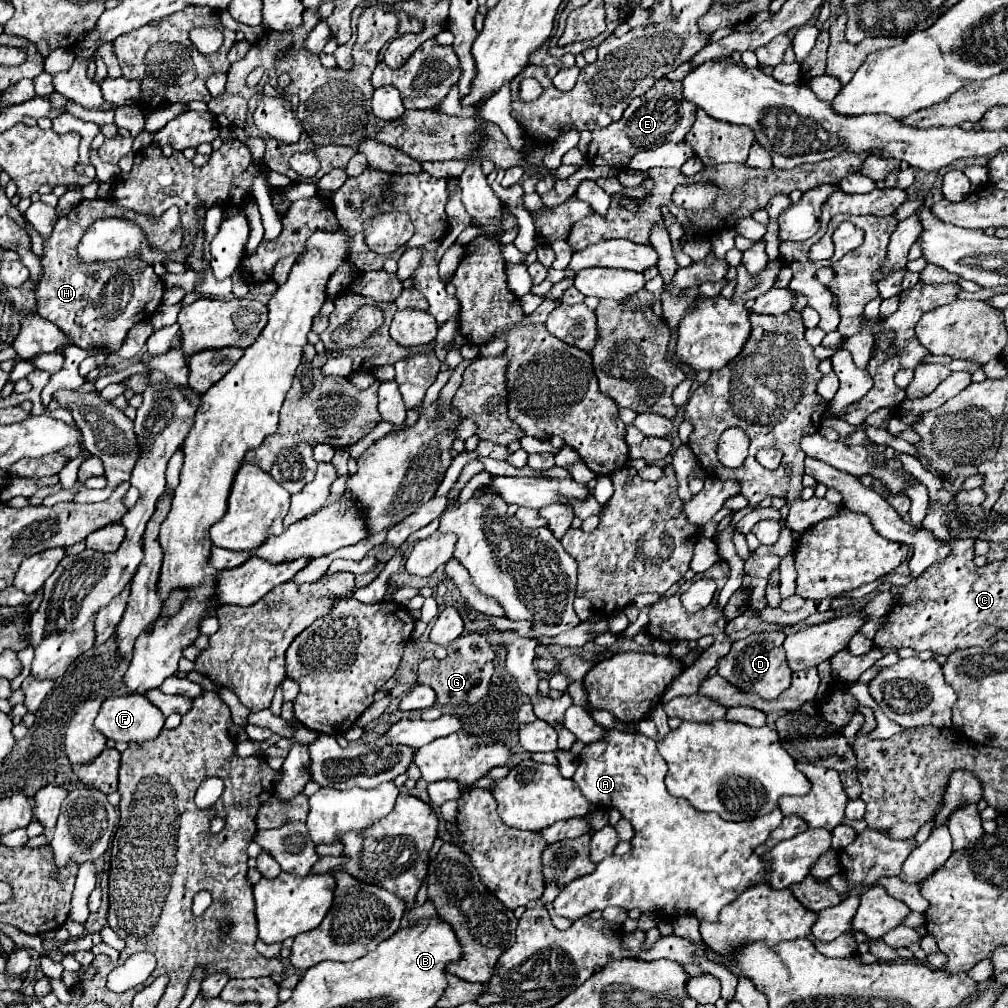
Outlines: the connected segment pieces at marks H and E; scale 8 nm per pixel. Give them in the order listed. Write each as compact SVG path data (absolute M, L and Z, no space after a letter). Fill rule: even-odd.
M85 199L73 207L67 217L57 221L51 237L45 241L43 277L37 289L39 317L55 323L81 349L107 347L117 351L135 323L153 317L155 309L161 305L165 285L161 277L155 275L153 267L139 257L127 257L127 261L99 261L99 265L83 265L83 261L75 257L75 245L79 245L79 237L83 237L87 225L93 225L103 217L127 217L129 221L138 224L145 232L147 243L157 249L179 249L183 231L177 207L171 207L160 218L151 218L119 207L113 201ZM103 283L107 283L107 287L103 287Z
M659 79L643 97L635 97L631 101L631 105L625 109L623 117L617 123L593 131L593 141L589 145L587 159L597 167L605 165L621 171L629 165L633 155L639 151L653 149L655 145L663 145L667 141L675 141L675 143L683 141L695 121L695 111L697 107L683 97L681 81Z

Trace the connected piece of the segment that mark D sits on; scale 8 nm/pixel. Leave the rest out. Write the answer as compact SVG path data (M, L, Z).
M761 631L761 633L753 633L745 639L739 639L733 643L729 655L725 655L719 661L717 673L723 679L727 679L729 683L733 683L735 687L739 687L741 691L757 693L763 699L775 699L791 685L791 675L793 675L793 671L785 659L783 641L785 641L783 631L771 631L771 633Z

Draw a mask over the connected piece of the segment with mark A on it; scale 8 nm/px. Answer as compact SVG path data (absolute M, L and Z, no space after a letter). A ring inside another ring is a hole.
M635 723L627 725L629 731L609 729L603 741L591 743L583 749L579 757L579 767L573 775L573 781L579 785L583 795L595 807L617 807L625 819L631 821L635 829L633 849L623 857L607 857L603 859L591 875L583 875L567 885L557 899L553 901L557 915L577 921L579 917L589 915L595 909L605 909L609 905L623 909L641 909L643 913L659 913L659 915L687 915L693 913L697 919L715 921L719 917L721 907L735 901L747 887L755 883L767 883L767 869L759 855L753 853L753 847L761 845L767 834L775 830L782 822L784 815L779 808L772 812L755 817L743 823L723 821L715 813L703 813L689 805L687 799L675 799L669 795L663 779L667 773L667 765L663 757L657 753L655 741L641 735Z

